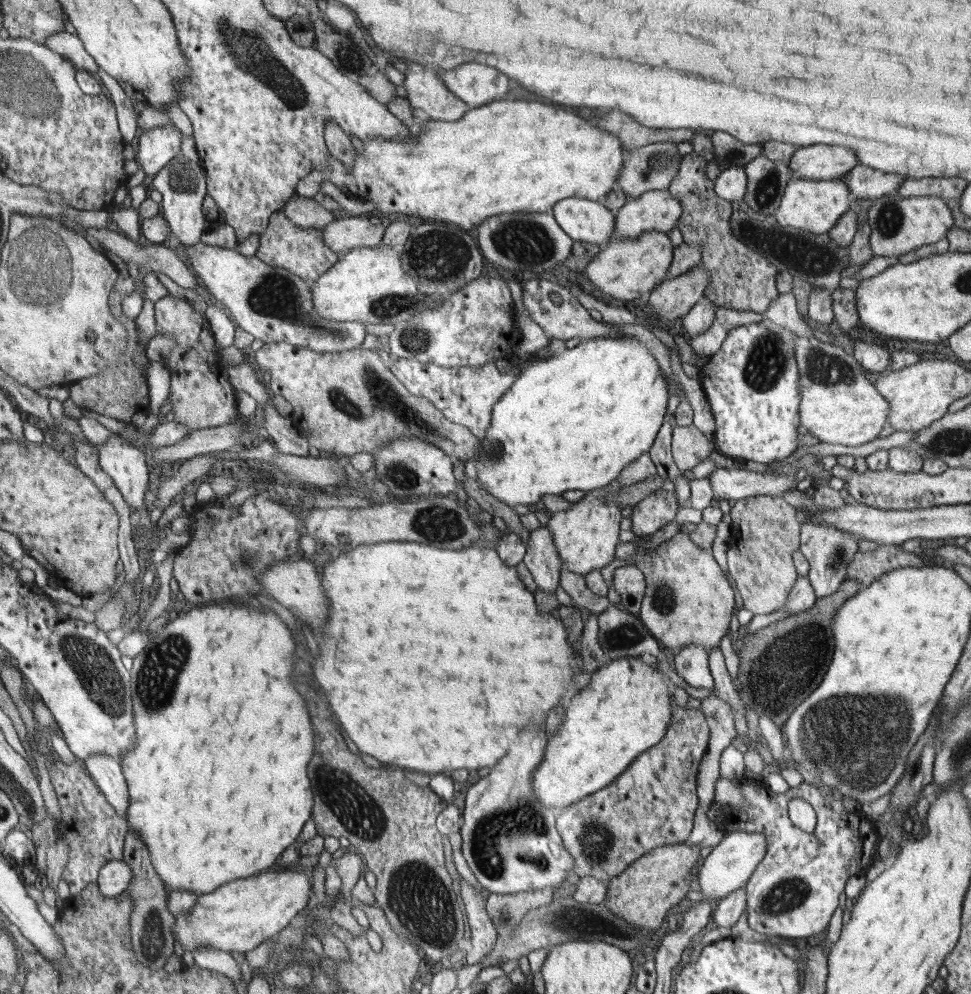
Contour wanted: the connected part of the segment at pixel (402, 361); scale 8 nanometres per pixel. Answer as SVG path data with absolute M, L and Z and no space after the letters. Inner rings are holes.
M398 357L389 367L398 378L414 394L428 398L432 404L445 414L454 424L466 425L470 432L479 439L486 435L493 418L494 405L514 386L514 379L518 379L520 367L513 370L499 371L494 362L484 366L470 367L442 367L432 363L422 363L410 357Z

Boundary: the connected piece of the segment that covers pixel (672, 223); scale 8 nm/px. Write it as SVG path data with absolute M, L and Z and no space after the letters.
M667 189L648 191L639 197L629 198L624 206L616 213L617 218L614 221L614 236L611 240L618 238L631 238L635 240L644 232L669 232L678 224L682 213L680 202L671 196Z

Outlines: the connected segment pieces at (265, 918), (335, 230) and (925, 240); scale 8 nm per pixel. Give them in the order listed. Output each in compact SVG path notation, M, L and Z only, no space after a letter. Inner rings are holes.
M286 867L236 879L211 893L201 894L190 913L176 915L171 934L181 953L186 951L194 954L207 947L226 953L248 953L264 942L264 939L270 941L282 929L289 927L290 920L308 904L310 892L310 878L305 872L292 871Z
M342 215L322 228L322 240L334 253L347 254L356 247L374 247L382 242L386 228L378 219Z
M897 193L884 195L873 201L868 209L870 224L870 251L874 256L897 256L916 248L930 245L947 238L948 231L954 226L954 218L946 199L938 196L910 196L902 198Z

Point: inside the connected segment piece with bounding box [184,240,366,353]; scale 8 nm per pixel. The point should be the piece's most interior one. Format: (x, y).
(273, 304)

